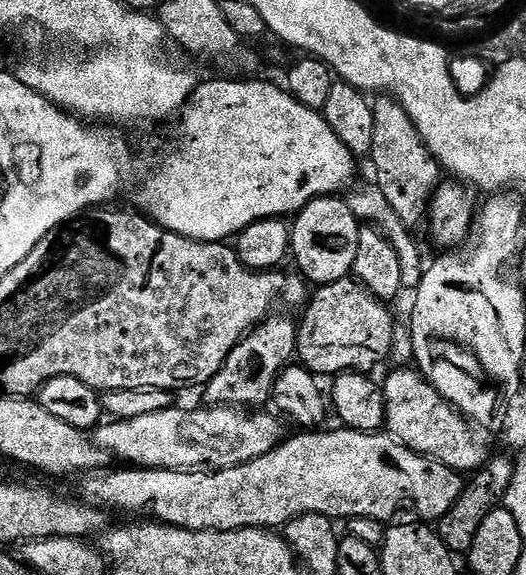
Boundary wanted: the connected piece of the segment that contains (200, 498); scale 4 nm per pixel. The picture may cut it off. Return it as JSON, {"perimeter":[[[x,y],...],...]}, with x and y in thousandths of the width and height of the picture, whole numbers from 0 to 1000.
{"perimeter":[[[656,743],[641,744],[631,748],[629,753],[612,753],[620,750],[567,750],[561,760],[546,758],[536,772],[525,776],[517,784],[510,784],[510,791],[494,791],[487,798],[479,798],[462,809],[445,809],[439,816],[356,819],[352,816],[274,816],[268,812],[224,812],[232,816],[217,816],[219,812],[209,812],[200,819],[181,819],[162,831],[165,857],[162,857],[162,863],[177,877],[188,882],[200,882],[209,889],[215,889],[215,885],[234,885],[240,892],[279,892],[285,897],[279,901],[312,913],[333,913],[338,920],[407,923],[409,927],[424,927],[426,923],[441,923],[443,920],[511,920],[521,923],[530,917],[540,917],[555,903],[563,903],[570,896],[586,896],[587,892],[616,896],[629,903],[644,903],[643,899],[652,899],[652,903],[705,899],[728,910],[747,908],[755,901],[749,899],[755,892],[781,892],[787,897],[781,901],[793,903],[797,908],[825,910],[831,908],[835,899],[842,899],[857,885],[867,875],[867,868],[875,868],[882,849],[882,830],[880,824],[867,821],[859,812],[827,802],[821,795],[808,795],[804,788],[783,784],[774,774],[760,772],[760,769],[751,767],[747,760],[736,757],[732,751],[686,753],[675,746]]]}

